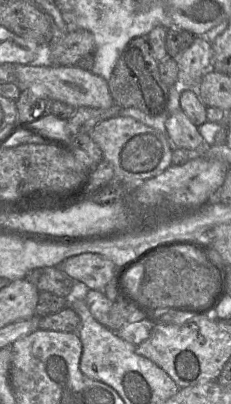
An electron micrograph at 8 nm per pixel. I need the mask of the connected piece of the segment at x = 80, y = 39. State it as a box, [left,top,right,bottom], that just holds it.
[51,29,95,66]

